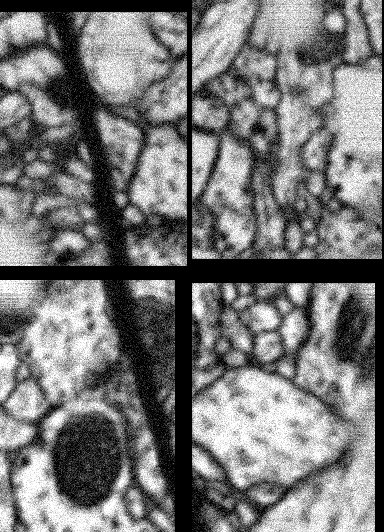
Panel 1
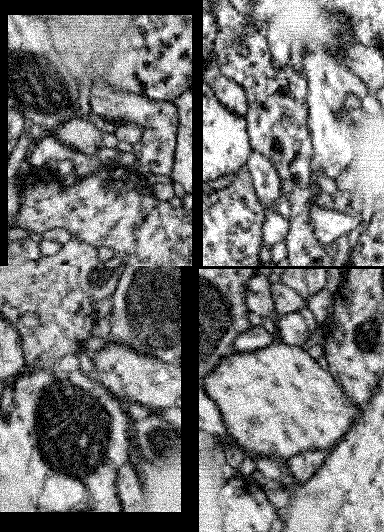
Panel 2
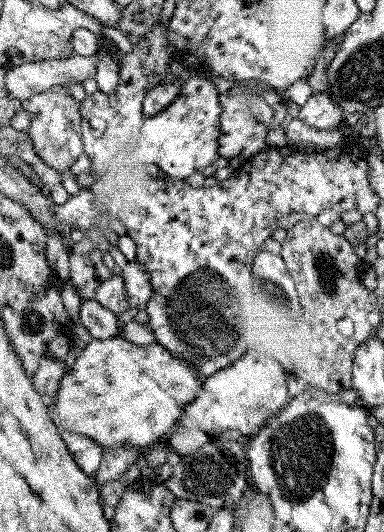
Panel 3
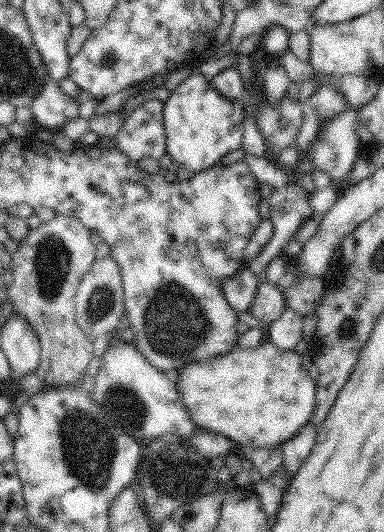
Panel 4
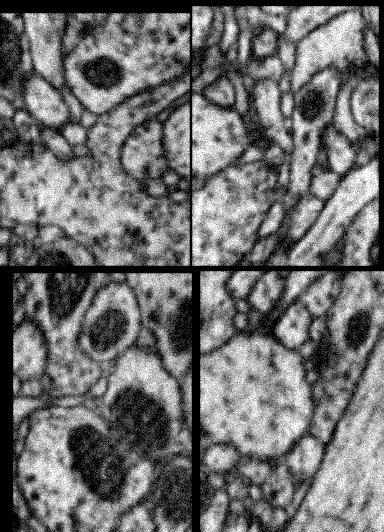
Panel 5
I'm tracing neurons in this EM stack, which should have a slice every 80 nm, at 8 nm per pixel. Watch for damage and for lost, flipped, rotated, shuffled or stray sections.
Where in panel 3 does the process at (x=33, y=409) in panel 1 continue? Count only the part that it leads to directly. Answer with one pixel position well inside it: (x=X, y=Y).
(x=368, y=370)

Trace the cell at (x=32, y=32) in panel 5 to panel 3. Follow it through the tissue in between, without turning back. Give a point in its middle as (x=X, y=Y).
(x=340, y=10)

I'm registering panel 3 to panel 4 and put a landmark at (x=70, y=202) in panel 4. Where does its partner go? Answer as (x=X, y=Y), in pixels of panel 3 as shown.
(x=301, y=204)

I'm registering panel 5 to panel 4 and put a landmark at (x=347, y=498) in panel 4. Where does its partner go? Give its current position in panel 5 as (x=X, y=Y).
(x=359, y=522)

